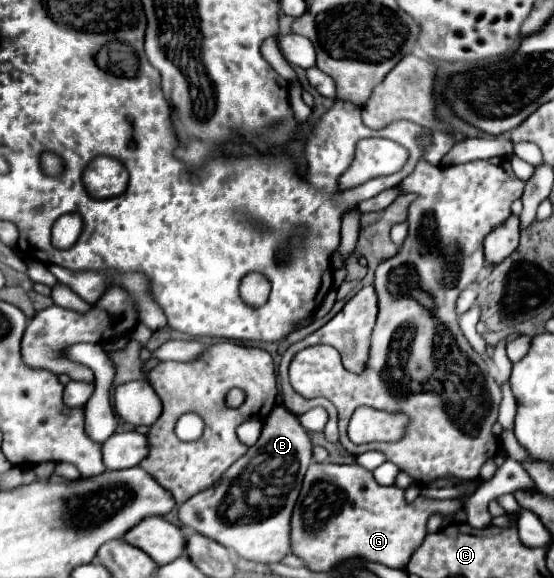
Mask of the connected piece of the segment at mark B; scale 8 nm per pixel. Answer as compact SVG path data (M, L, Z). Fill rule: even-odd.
M277 404L265 418L257 444L233 462L211 488L179 506L179 520L186 534L203 534L253 562L279 562L289 552L289 520L303 474L311 464L311 452L313 444L305 428L291 412Z

